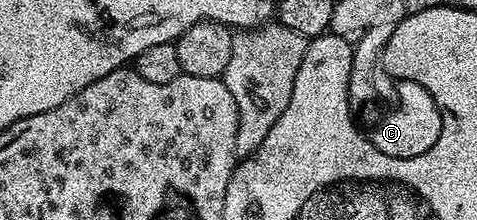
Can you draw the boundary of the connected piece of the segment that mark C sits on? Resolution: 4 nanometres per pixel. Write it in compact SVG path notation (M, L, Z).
M354 48L351 61L351 79L347 87L349 114L353 125L357 128L357 137L373 149L373 153L381 153L381 157L389 157L389 161L417 161L417 157L425 157L425 153L433 153L441 137L445 137L445 109L437 97L433 97L433 89L429 85L421 85L417 77L401 77L401 73L393 73L388 67L376 65L365 58L365 53Z

